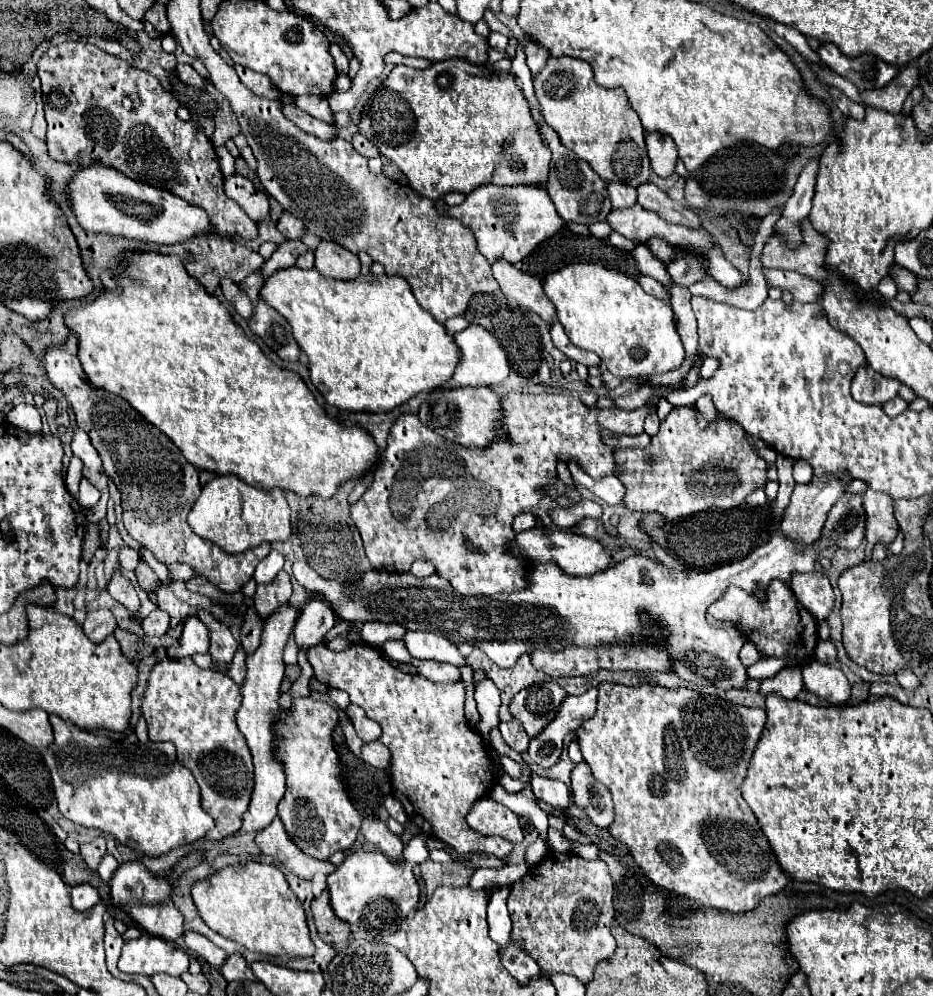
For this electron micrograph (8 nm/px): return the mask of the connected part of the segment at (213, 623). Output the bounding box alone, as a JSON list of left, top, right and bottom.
[196,609,238,673]

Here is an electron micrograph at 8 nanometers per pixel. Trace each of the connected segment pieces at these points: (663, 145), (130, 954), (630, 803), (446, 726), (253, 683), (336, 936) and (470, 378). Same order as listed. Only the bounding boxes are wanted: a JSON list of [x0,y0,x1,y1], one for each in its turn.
[[646,133,678,179],[118,933,188,977],[576,681,788,913],[308,641,514,859],[236,603,300,833],[312,891,350,945],[454,325,510,387]]

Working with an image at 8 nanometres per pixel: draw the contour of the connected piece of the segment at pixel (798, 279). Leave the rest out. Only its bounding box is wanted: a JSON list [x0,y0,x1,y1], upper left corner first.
[764,269,824,303]

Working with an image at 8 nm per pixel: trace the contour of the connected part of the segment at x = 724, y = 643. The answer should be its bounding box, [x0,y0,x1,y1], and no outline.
[292,495,866,689]

